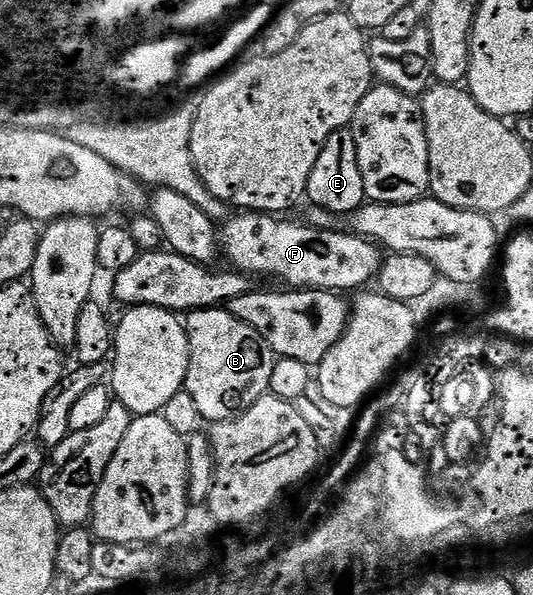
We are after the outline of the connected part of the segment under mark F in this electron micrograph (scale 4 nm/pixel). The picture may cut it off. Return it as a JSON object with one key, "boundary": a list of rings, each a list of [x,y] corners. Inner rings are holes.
{"boundary":[[[244,211],[233,216],[222,225],[221,248],[235,263],[232,265],[251,278],[272,276],[275,280],[284,280],[287,283],[284,285],[292,289],[350,294],[354,288],[366,289],[366,284],[378,277],[379,268],[385,261],[385,252],[380,245],[351,230],[331,232],[330,227],[294,224],[287,220],[291,218],[262,212]]]}

